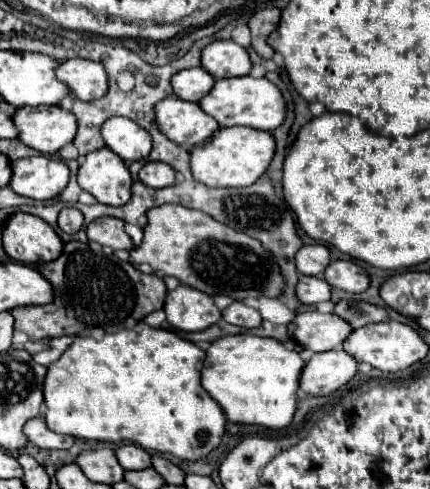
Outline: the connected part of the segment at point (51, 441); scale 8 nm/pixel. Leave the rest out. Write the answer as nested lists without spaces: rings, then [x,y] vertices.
[[[34,417],[26,423],[24,435],[30,443],[34,443],[40,449],[70,449],[74,439],[70,435],[58,435],[50,431],[42,417]]]

